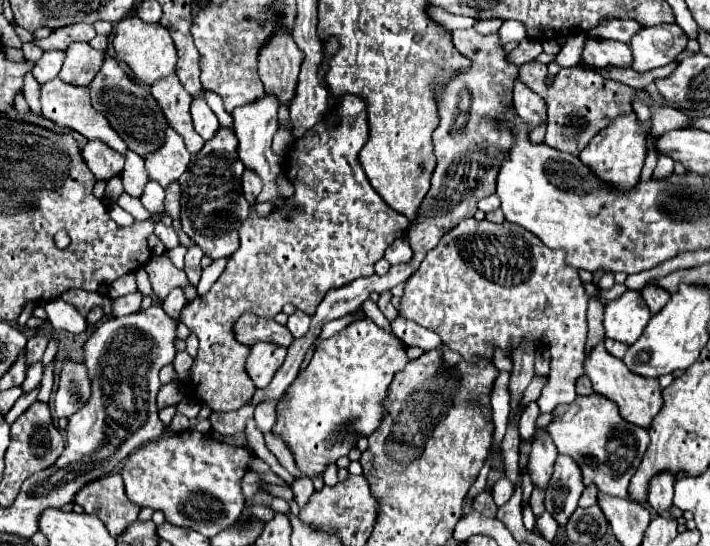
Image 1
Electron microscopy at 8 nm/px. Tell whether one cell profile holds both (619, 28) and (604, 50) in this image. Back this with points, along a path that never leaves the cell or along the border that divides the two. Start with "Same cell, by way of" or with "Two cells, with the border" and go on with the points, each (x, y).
Two cells, with the border (588, 35), (592, 36), (594, 39), (614, 40), (630, 44)

